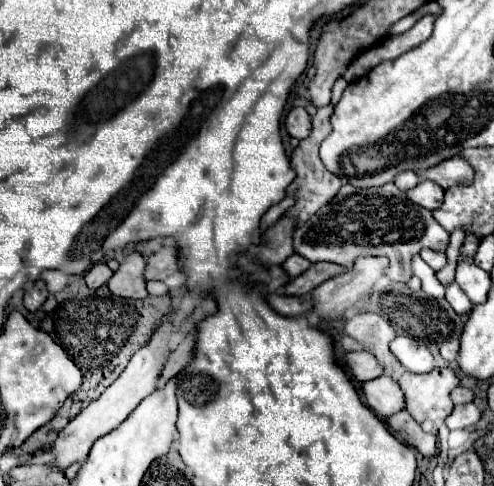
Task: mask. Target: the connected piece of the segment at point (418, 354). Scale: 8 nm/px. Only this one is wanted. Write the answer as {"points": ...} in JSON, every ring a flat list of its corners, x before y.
{"points":[[397,336,391,344,389,350,393,352,393,356,409,370,415,374,423,374,435,368,433,364,433,356,429,352,427,346,419,344,417,340,413,340,411,336]]}

